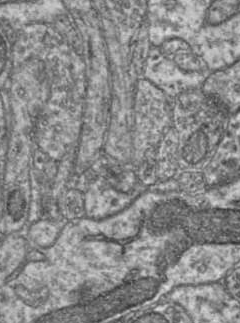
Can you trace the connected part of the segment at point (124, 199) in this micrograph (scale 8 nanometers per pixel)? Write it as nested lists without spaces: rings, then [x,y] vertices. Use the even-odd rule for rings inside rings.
[[[97,176],[83,193],[85,217],[100,220],[112,216],[125,209],[148,189],[152,188],[137,182],[131,191],[120,192]]]

